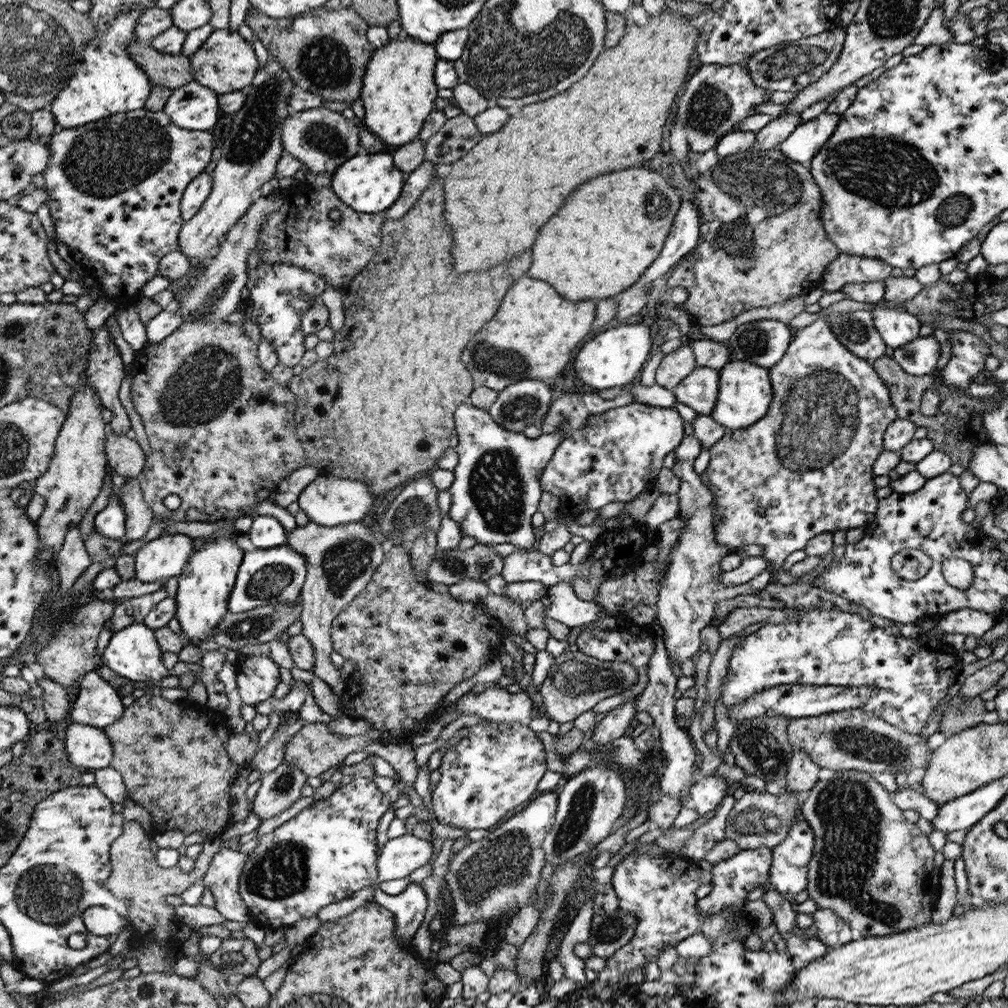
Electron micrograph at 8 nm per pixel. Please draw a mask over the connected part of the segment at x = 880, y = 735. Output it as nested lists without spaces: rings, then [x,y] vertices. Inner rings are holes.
[[[848,709],[818,716],[789,719],[787,735],[790,746],[807,752],[821,769],[830,769],[831,771],[860,770],[869,774],[874,772],[894,772],[896,775],[899,770],[902,770],[904,773],[910,774],[914,770],[926,770],[933,753],[927,742],[924,741],[922,734],[912,735],[884,722],[882,719],[874,716],[869,717],[859,709]]]

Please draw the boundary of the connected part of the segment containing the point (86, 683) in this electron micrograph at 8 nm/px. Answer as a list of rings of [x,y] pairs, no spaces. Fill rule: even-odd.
[[[91,671],[80,681],[77,697],[69,711],[73,723],[104,729],[122,716],[125,708],[122,696],[101,674]]]

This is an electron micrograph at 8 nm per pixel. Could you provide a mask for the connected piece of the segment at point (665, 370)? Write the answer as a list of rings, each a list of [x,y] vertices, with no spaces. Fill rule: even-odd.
[[[680,345],[660,362],[659,367],[656,369],[655,383],[672,391],[696,367],[695,354],[691,345]]]

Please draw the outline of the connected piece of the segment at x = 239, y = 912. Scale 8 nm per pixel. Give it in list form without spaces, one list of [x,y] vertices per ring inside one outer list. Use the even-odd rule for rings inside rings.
[[[224,844],[214,855],[203,885],[215,898],[216,910],[234,922],[250,921],[249,910],[239,893],[239,880],[250,853],[233,850]]]

